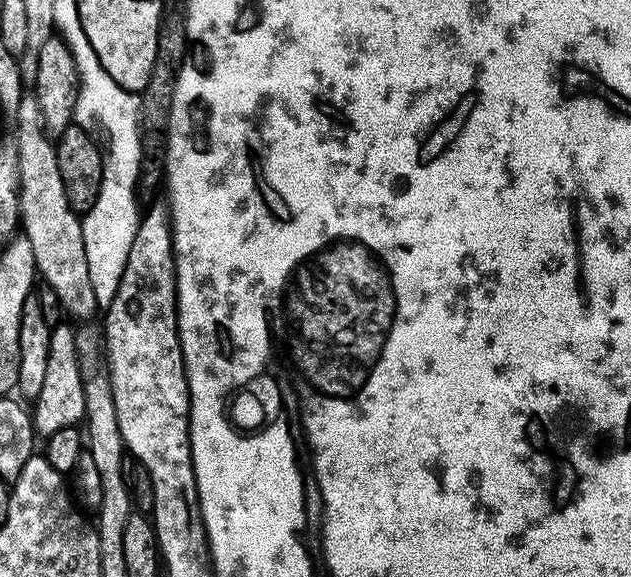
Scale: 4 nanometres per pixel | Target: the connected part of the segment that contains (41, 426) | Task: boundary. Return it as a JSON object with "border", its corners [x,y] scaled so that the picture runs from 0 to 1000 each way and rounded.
{"border":[[[84,565],[76,582],[73,653],[68,655],[67,674],[48,705],[51,738],[57,742],[59,756],[78,757],[92,745],[122,738],[135,724],[133,659],[120,626],[120,591],[113,574],[105,567]]]}

